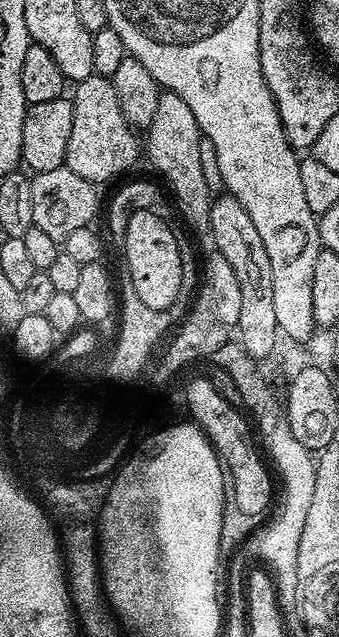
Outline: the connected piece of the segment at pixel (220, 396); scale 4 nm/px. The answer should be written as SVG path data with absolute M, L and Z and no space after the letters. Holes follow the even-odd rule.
M189 380L185 387L190 391L190 402L185 404L184 407L194 407L194 411L189 414L189 418L195 423L202 419L202 422L198 425L199 427L206 423L202 432L210 438L210 443L214 446L214 452L218 454L226 478L232 481L238 499L238 507L249 513L257 510L269 512L272 507L270 498L273 495L275 498L276 495L276 483L272 478L271 468L268 466L263 452L261 455L258 452L257 445L254 444L255 432L252 430L251 420L235 406L231 396L223 388L222 392L212 380ZM270 475L272 480L270 480Z

